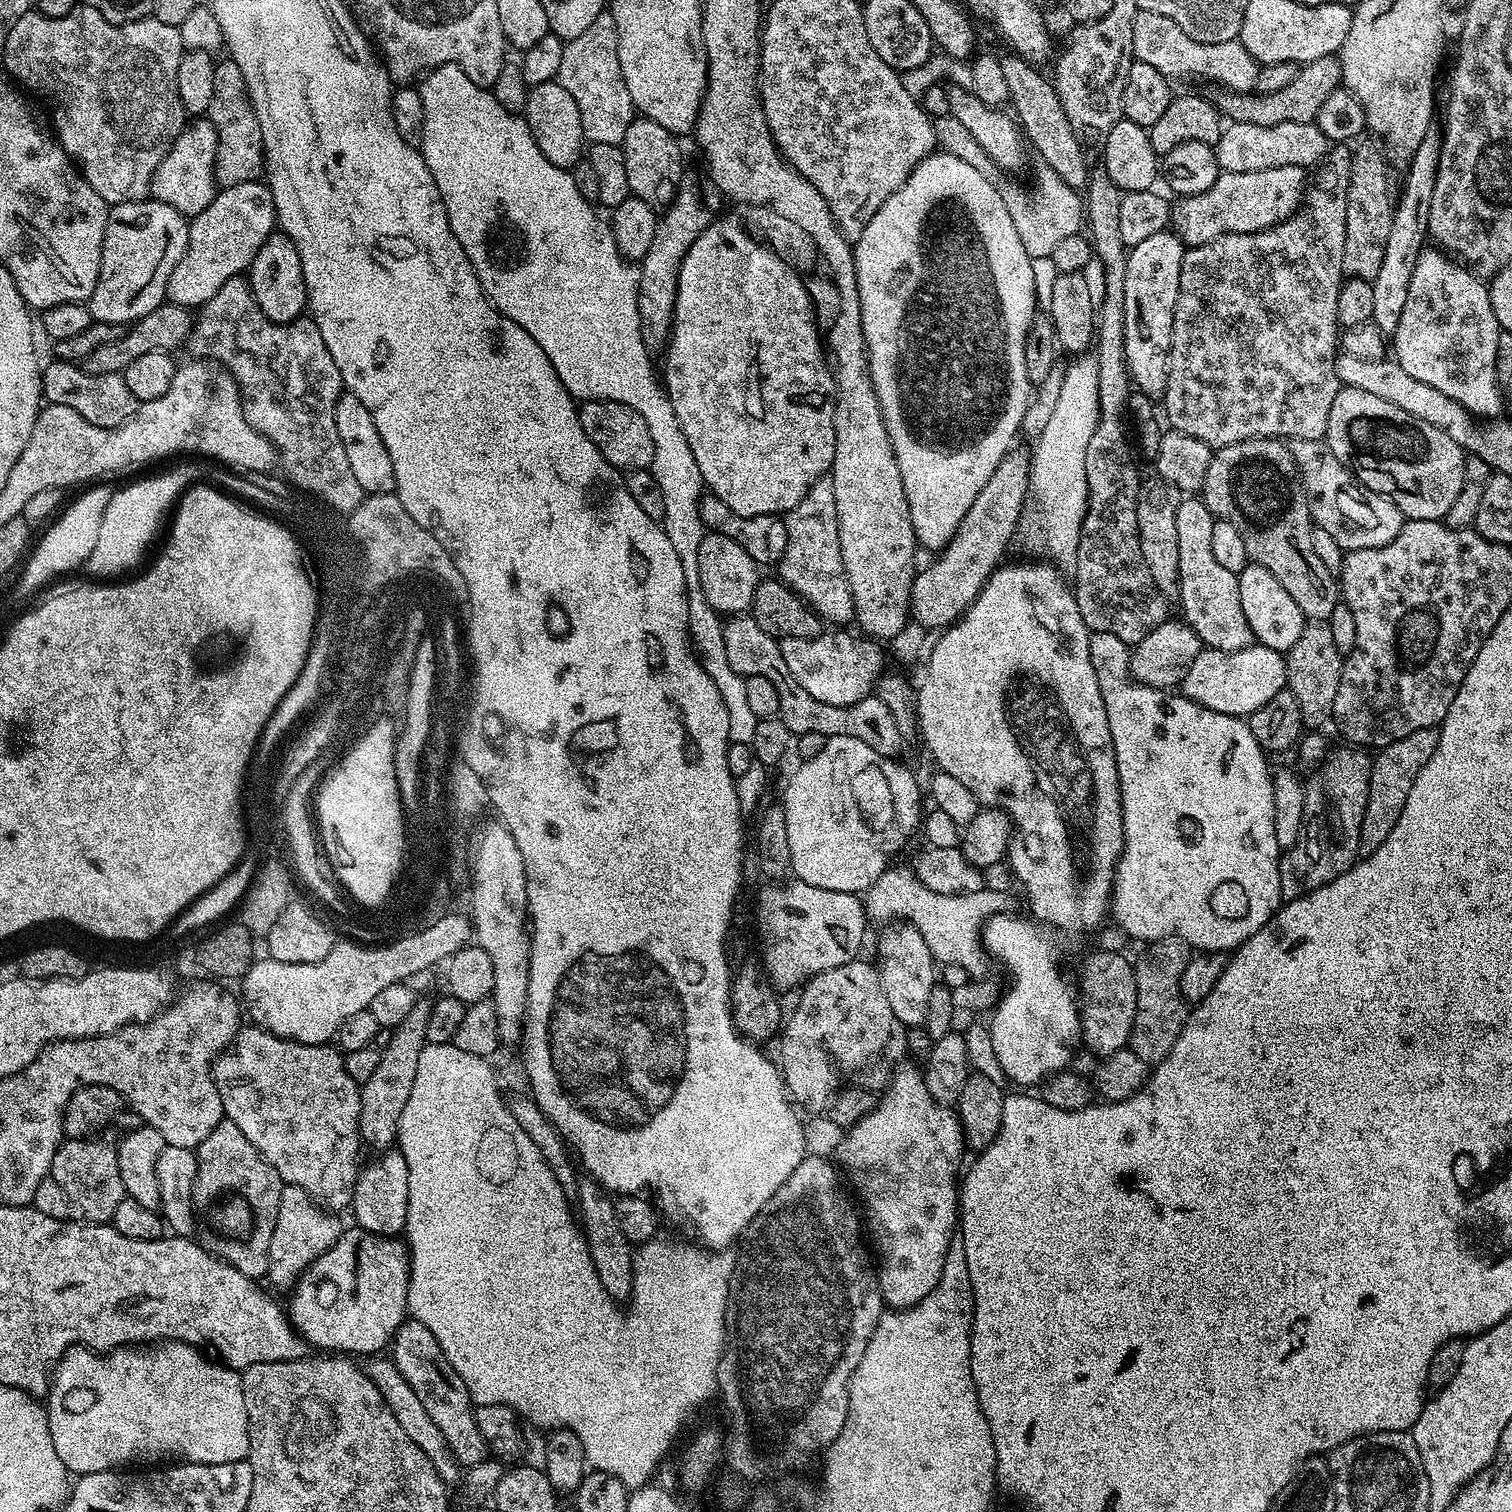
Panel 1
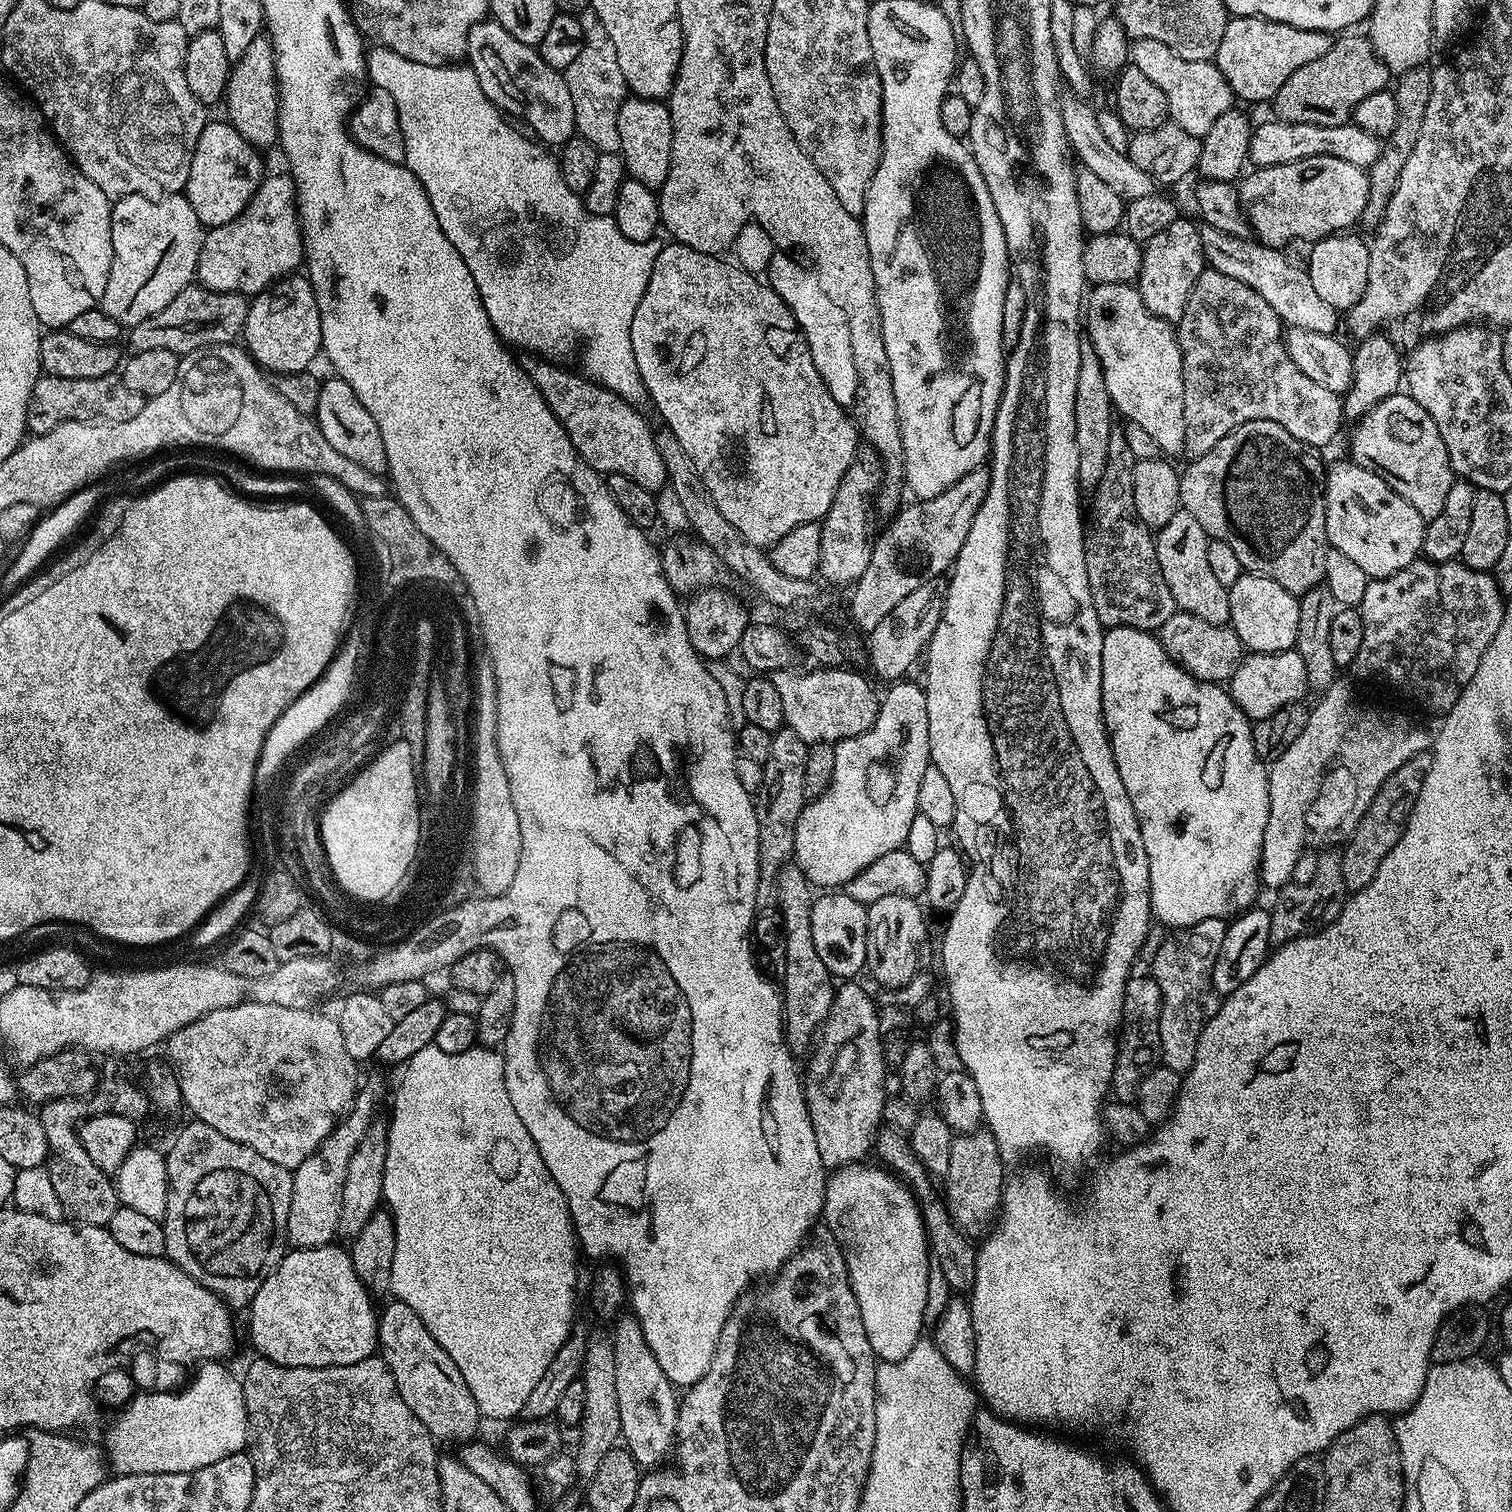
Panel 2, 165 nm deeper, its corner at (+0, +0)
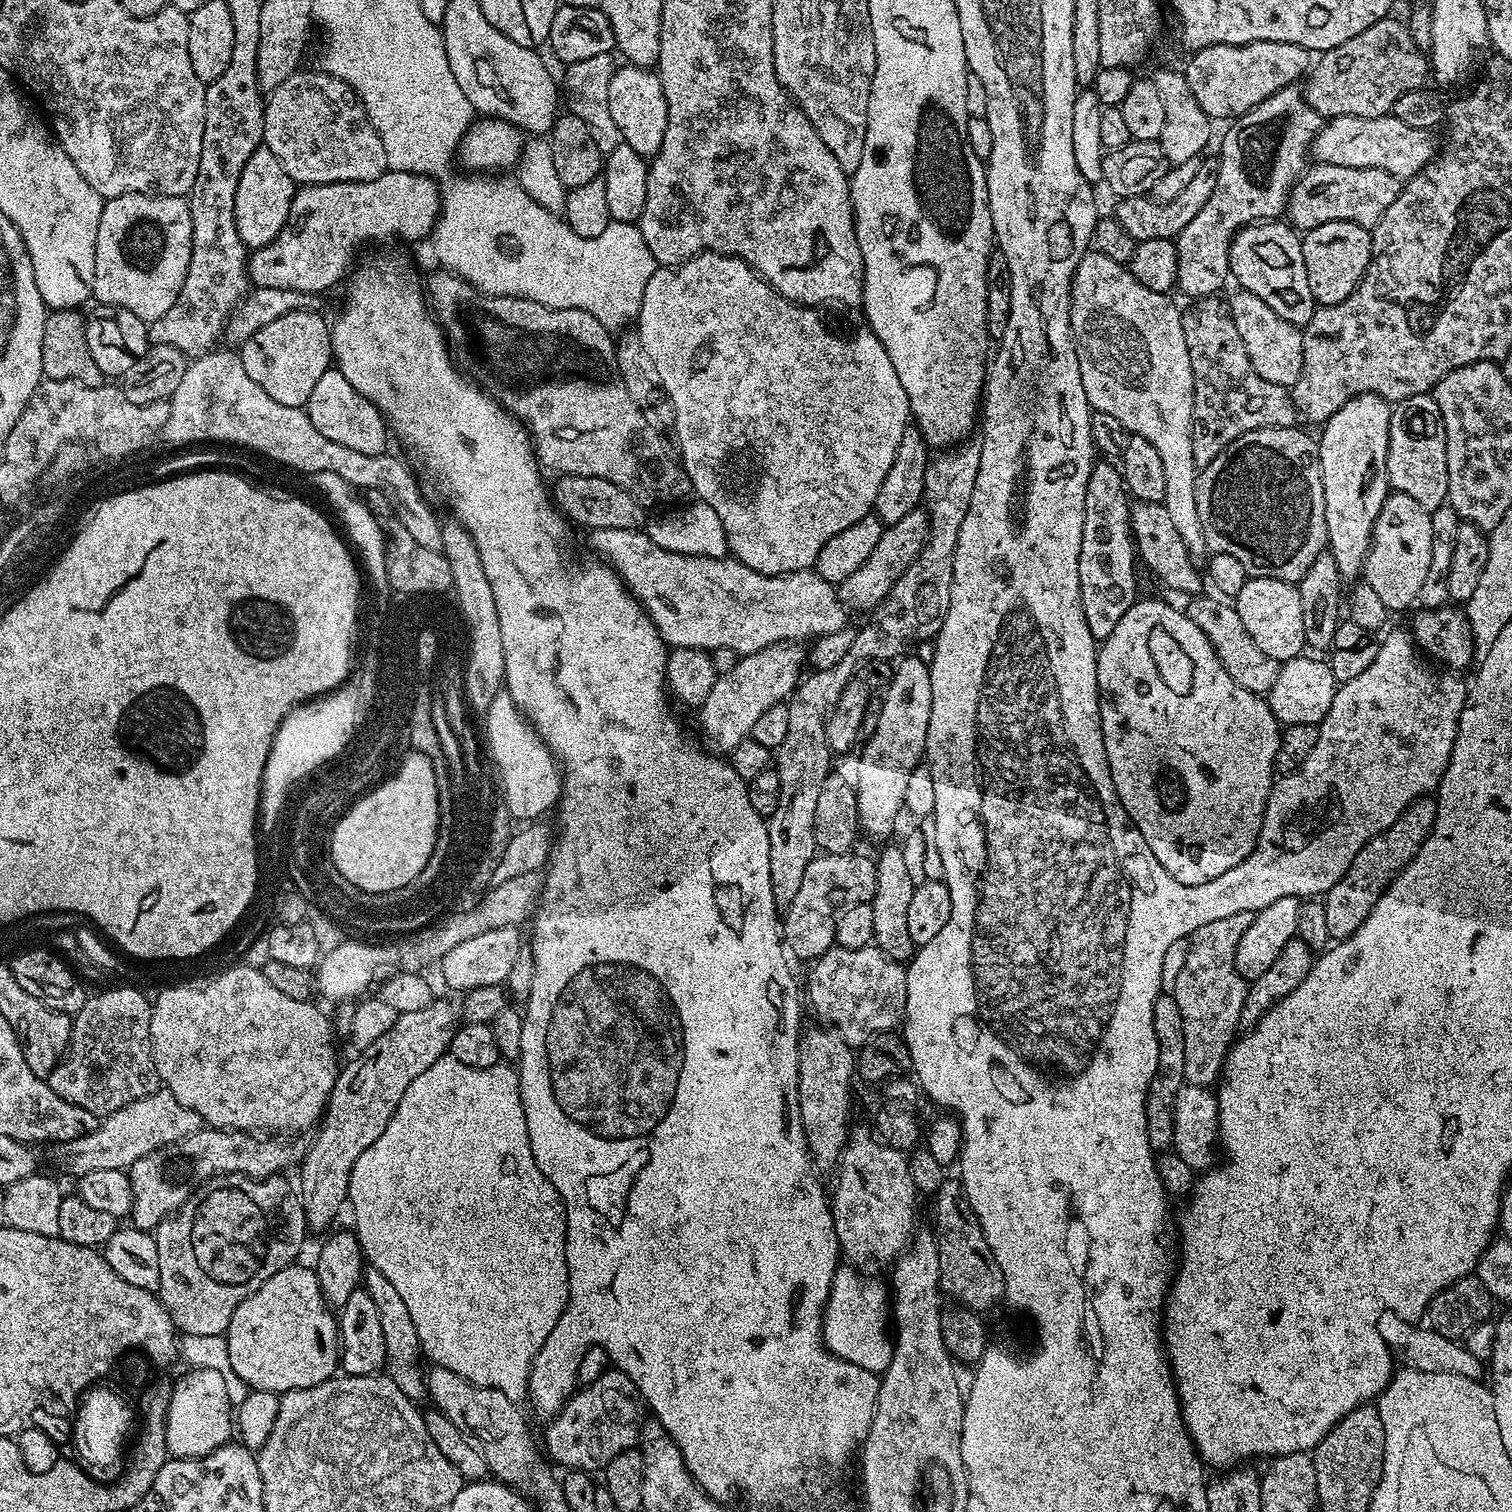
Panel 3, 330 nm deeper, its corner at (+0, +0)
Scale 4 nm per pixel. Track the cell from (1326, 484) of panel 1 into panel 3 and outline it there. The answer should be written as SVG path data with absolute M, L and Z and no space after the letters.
M1393 491L1374 522L1372 545L1364 559L1362 580L1375 590L1389 613L1411 609L1420 599L1422 581L1426 579L1426 570L1430 570L1431 521L1432 514L1418 506L1414 498Z

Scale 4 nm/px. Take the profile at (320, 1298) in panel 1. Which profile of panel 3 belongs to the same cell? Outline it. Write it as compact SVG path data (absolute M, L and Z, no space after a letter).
M297 1262L278 1270L278 1274L274 1274L274 1278L262 1282L262 1286L258 1290L254 1290L254 1294L247 1296L238 1306L238 1310L234 1310L234 1318L230 1318L230 1326L226 1333L228 1349L230 1350L230 1366L234 1366L234 1374L238 1374L238 1378L242 1378L242 1382L253 1392L283 1394L290 1390L302 1390L306 1386L318 1386L318 1382L326 1382L332 1376L337 1375L340 1363L340 1329L338 1320L334 1315L333 1309L324 1299L320 1284L316 1280L315 1271L311 1267L303 1268L302 1264Z

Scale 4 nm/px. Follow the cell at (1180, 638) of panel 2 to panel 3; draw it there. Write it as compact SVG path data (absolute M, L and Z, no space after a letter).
M1196 594L1189 599L1192 601L1186 605L1188 617L1194 622L1194 626L1198 626L1198 630L1202 630L1202 634L1206 634L1206 638L1210 638L1222 666L1226 666L1226 674L1230 674L1230 678L1234 678L1238 686L1257 694L1266 694L1278 678L1280 664L1274 658L1270 658L1270 654L1258 650L1254 638L1246 634L1242 618L1238 618L1235 607L1227 599L1204 595Z

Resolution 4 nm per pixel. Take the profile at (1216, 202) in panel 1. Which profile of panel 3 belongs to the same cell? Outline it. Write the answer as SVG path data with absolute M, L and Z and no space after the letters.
M1313 163L1292 187L1288 195L1287 219L1293 228L1307 230L1322 222L1354 222L1369 230L1394 206L1402 187L1401 177L1386 170L1351 168Z

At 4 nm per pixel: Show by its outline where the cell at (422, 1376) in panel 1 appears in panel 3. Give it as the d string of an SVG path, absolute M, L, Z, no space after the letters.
M369 1267L362 1277L362 1286L374 1298L374 1306L378 1306L378 1314L382 1314L382 1334L386 1337L386 1372L392 1381L414 1402L420 1402L426 1396L426 1372L420 1369L420 1339L414 1321L410 1318L410 1310L406 1310L406 1302L394 1290L394 1285L377 1268Z

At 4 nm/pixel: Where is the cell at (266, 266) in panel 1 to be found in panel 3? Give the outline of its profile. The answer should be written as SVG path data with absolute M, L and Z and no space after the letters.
M303 308L282 314L282 318L262 326L258 334L239 345L238 354L242 358L242 366L246 366L246 374L250 374L250 378L254 378L254 382L274 398L274 402L282 402L282 406L304 408L318 378L333 367L332 330L329 321L324 321L318 313Z

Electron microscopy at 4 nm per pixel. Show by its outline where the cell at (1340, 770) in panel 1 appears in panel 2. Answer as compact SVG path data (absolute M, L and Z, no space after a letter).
M1324 850L1319 853L1319 858L1318 871L1314 873L1313 881L1305 884L1289 882L1275 893L1276 905L1271 905L1270 908L1270 938L1273 945L1279 946L1296 940L1299 936L1306 936L1309 932L1323 930L1336 921L1343 910L1350 893L1342 878L1341 853Z

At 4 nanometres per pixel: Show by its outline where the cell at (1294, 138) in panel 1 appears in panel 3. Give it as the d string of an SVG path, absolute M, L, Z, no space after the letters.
M1391 114L1378 118L1334 116L1316 133L1310 145L1310 156L1313 161L1330 166L1386 170L1407 178L1416 176L1437 155L1432 136L1429 129L1406 126L1406 122Z

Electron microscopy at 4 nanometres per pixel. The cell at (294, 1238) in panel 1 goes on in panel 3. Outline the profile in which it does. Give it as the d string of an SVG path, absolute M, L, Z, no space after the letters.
M433 999L430 1006L426 1006L426 1010L410 1010L409 1012L401 1012L396 1017L394 1026L390 1026L390 1030L386 1030L386 1034L382 1034L382 1038L378 1038L378 1042L374 1042L370 1046L366 1046L363 1050L356 1054L356 1057L349 1062L348 1065L339 1069L336 1081L334 1082L334 1090L332 1095L328 1097L328 1106L324 1110L322 1123L319 1125L320 1133L312 1140L312 1145L307 1145L304 1158L298 1165L298 1173L300 1172L300 1184L298 1180L298 1195L300 1203L304 1205L304 1222L309 1229L312 1228L328 1228L333 1227L332 1219L339 1214L340 1211L345 1211L348 1204L348 1187L350 1186L350 1170L354 1170L354 1162L358 1162L358 1158L365 1150L370 1150L370 1146L374 1146L374 1142L378 1142L378 1138L382 1138L382 1130L386 1130L386 1126L390 1126L390 1118L394 1118L394 1110L398 1110L398 1102L402 1102L402 1094L406 1094L406 1089L409 1088L410 1082L414 1082L414 1078L418 1078L418 1074L422 1074L422 1070L430 1070L430 1066L434 1066L434 1062L438 1062L452 1047L452 1039L456 1033L458 1025L461 1023L461 1011L457 1005L452 1005L448 1000Z

